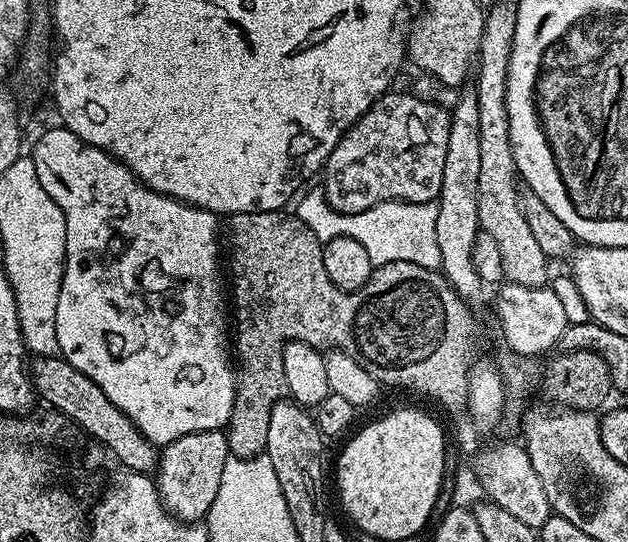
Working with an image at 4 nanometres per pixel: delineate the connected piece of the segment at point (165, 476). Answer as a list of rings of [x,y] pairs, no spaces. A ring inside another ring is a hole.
[[[223,430],[193,432],[162,447],[159,465],[153,477],[163,507],[183,522],[199,522],[206,519],[213,500],[217,500],[221,472],[225,469],[225,460],[228,457],[227,436]]]

